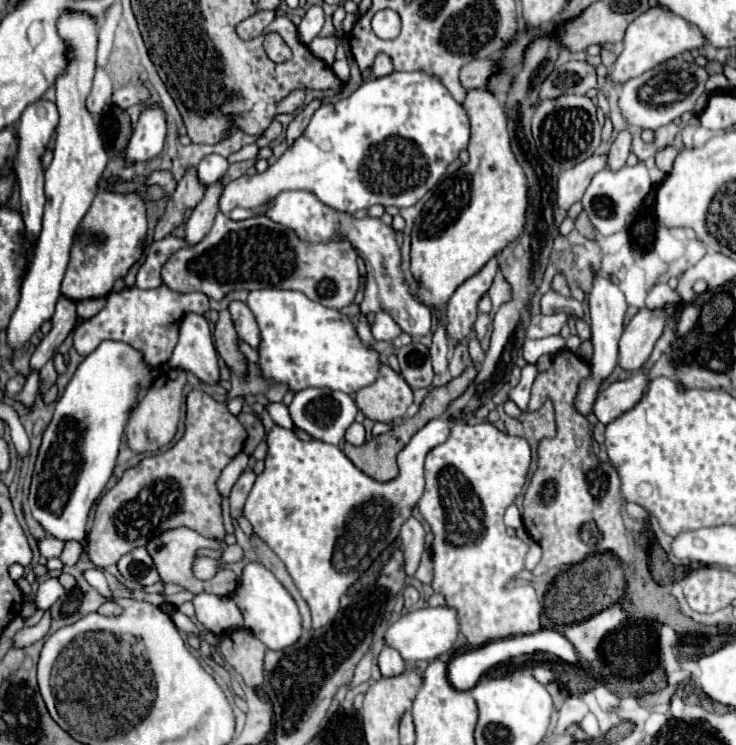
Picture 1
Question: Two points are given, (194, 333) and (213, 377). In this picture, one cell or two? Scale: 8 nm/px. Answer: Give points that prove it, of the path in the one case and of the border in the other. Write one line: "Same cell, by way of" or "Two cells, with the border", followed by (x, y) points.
Same cell, by way of (203, 345)

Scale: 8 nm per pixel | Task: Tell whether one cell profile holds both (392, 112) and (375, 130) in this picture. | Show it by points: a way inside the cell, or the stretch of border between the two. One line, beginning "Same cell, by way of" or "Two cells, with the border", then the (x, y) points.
Same cell, by way of (378, 117)

